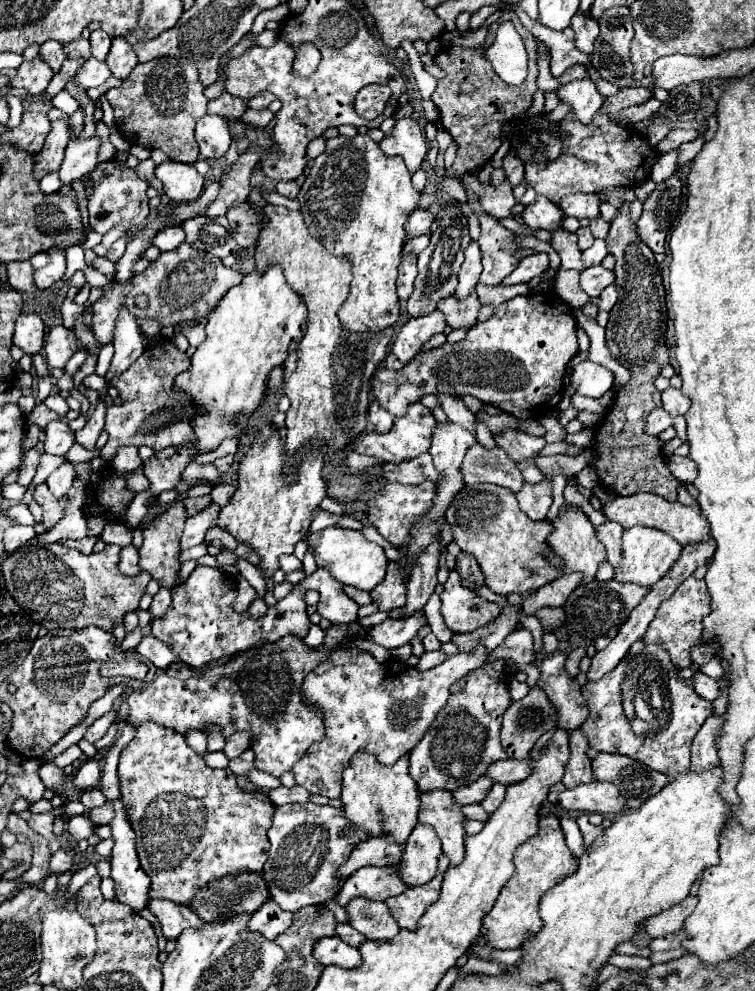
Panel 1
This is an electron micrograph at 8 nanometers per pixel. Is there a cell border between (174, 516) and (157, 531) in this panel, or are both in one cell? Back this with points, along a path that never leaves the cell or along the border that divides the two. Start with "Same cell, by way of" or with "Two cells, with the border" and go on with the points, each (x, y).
Same cell, by way of (163, 524)

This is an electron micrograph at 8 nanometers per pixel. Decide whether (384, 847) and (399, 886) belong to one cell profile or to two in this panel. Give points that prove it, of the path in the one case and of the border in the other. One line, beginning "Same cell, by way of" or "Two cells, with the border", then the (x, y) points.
Two cells, with the border (340, 884), (344, 883), (354, 872), (356, 872), (356, 870), (364, 868), (364, 866), (384, 867), (387, 865), (399, 865)

